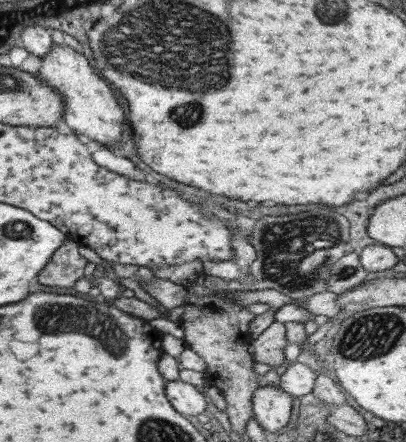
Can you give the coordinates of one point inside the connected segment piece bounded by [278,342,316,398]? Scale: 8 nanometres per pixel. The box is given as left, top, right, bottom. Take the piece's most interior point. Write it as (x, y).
(296, 380)

